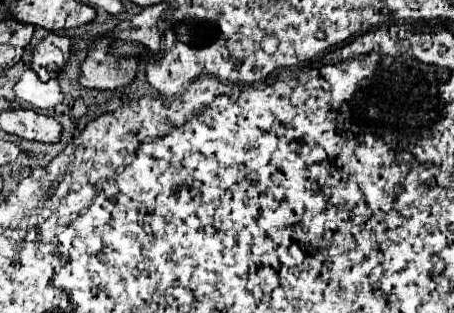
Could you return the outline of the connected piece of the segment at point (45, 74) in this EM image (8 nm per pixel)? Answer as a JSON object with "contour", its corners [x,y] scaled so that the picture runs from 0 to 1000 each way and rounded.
{"contour":[[[110,105],[97,131],[88,131],[88,144],[79,144],[70,182],[70,220],[88,240],[93,259],[123,252],[123,240],[141,220],[141,208],[154,188],[159,144],[163,125],[123,105]]]}

